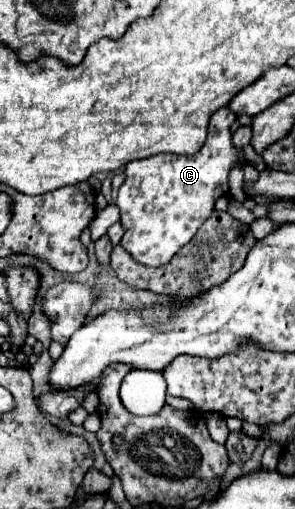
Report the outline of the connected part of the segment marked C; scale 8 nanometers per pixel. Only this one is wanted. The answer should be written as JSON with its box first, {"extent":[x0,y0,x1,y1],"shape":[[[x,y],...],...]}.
{"extent":[116,107,248,267],"shape":[[[222,107],[218,113],[212,115],[208,125],[208,139],[204,147],[196,155],[176,155],[176,153],[158,153],[146,159],[130,161],[126,165],[126,181],[122,183],[118,191],[116,205],[120,207],[120,221],[124,225],[124,237],[120,245],[138,261],[148,267],[160,267],[166,265],[200,229],[200,225],[216,211],[216,201],[230,191],[230,169],[248,165],[248,159],[242,149],[236,149],[232,145],[232,123],[236,121],[236,115]]]}

